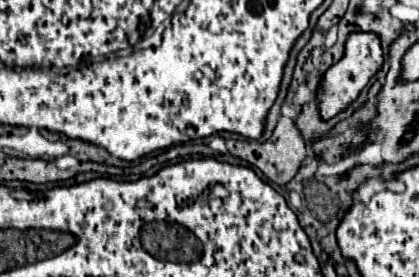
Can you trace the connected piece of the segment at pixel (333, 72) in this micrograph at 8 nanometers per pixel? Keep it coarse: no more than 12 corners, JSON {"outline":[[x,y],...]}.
{"outline":[[353,33],[319,91],[329,119],[357,99],[383,65],[379,37]]}

